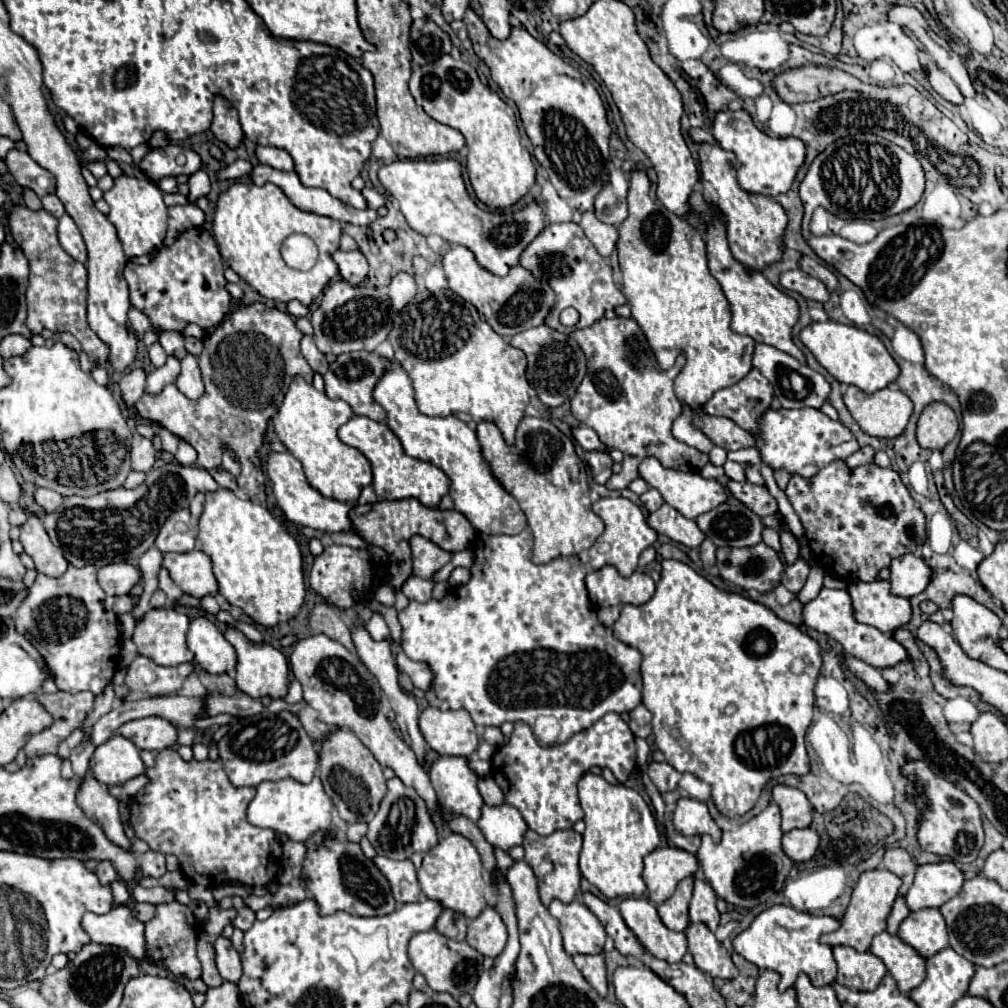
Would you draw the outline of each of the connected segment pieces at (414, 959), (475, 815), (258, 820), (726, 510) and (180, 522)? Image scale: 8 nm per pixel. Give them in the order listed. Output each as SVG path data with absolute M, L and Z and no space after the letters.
M436 929L416 933L408 945L408 957L410 957L410 963L414 965L414 969L424 975L424 979L428 981L428 985L434 991L450 993L450 995L454 995L454 999L458 999L462 993L472 993L478 977L484 971L482 955L474 947L470 947L466 941L460 943L460 941L448 939L446 935L438 933Z
M440 757L430 767L430 781L434 783L434 791L438 795L438 803L446 807L446 811L454 811L454 815L466 815L472 821L480 819L480 809L484 805L478 787L476 787L476 775L468 769L466 757Z
M314 777L312 783L304 785L294 779L264 781L256 787L256 797L248 805L250 823L256 827L268 827L280 833L286 833L292 841L306 841L314 831L326 831L332 821L332 799L324 793L320 777Z
M734 497L700 515L696 523L716 547L752 547L762 541L764 531L760 517Z
M182 509L182 511L174 511L166 519L164 527L156 537L156 547L162 553L166 551L186 553L196 547L196 537L198 537L198 523L190 517L188 509Z

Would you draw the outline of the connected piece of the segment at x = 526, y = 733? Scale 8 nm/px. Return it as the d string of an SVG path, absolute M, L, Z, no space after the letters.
M606 713L602 719L598 719L586 731L572 735L566 743L556 743L556 745L548 745L548 747L544 747L536 741L534 731L530 727L526 727L526 723L514 723L514 733L508 737L508 741L504 745L500 745L496 749L496 753L492 757L492 777L504 793L504 801L522 813L528 827L532 831L536 831L538 835L550 835L558 829L570 829L578 819L582 819L576 783L594 765L608 767L620 783L624 783L630 777L630 773L636 769L634 735L618 713Z

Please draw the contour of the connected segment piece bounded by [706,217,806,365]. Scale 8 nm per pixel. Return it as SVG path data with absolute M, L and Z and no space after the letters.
M720 217L708 219L706 249L708 249L710 273L720 283L720 287L722 287L722 291L724 291L724 295L726 295L730 307L732 307L730 327L736 333L750 335L756 343L772 345L772 347L796 357L804 365L806 357L792 341L792 329L794 329L794 325L798 323L798 317L800 317L796 299L792 299L790 295L786 295L784 291L780 291L772 283L768 283L762 273L748 273L744 269L744 265L740 265L732 257L732 253L728 249L728 241L726 241L726 227L724 227L724 221Z

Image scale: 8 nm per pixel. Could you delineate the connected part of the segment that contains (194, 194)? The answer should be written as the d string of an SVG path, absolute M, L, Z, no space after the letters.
M194 173L188 177L188 187L190 187L190 193L188 193L188 201L190 203L196 203L200 197L208 195L210 191L210 179L206 173Z

